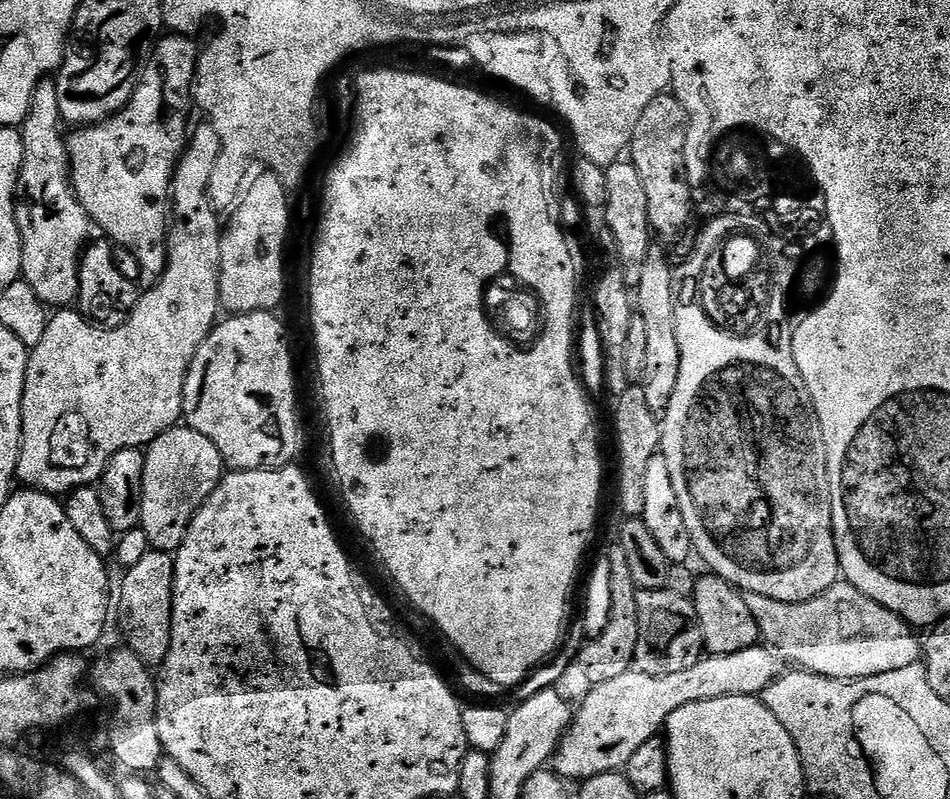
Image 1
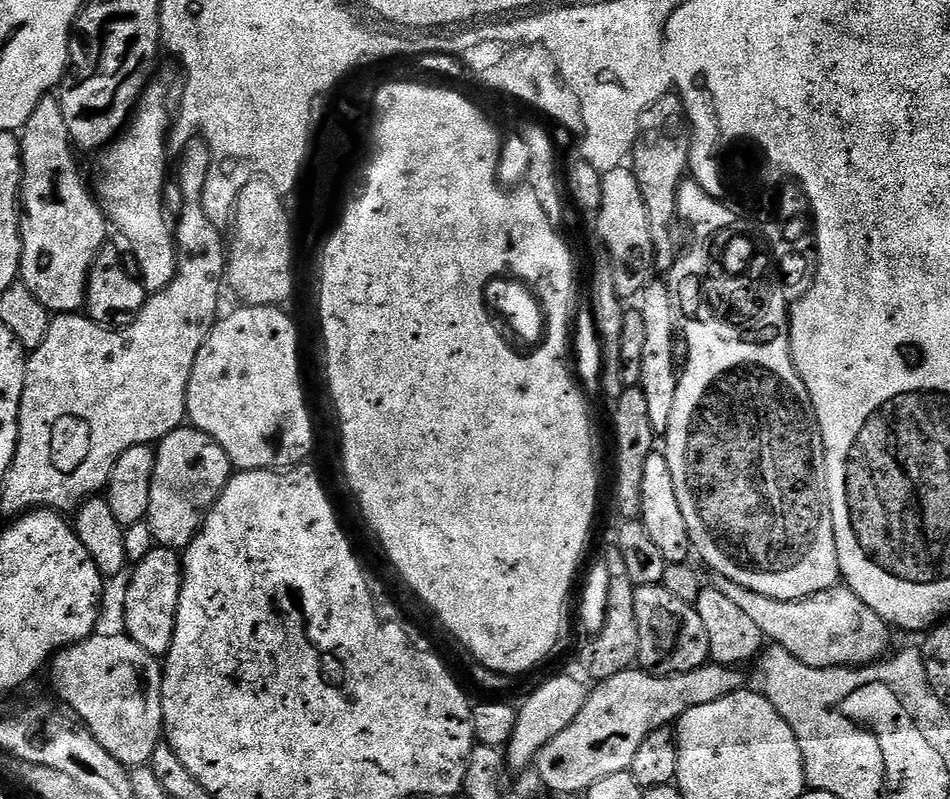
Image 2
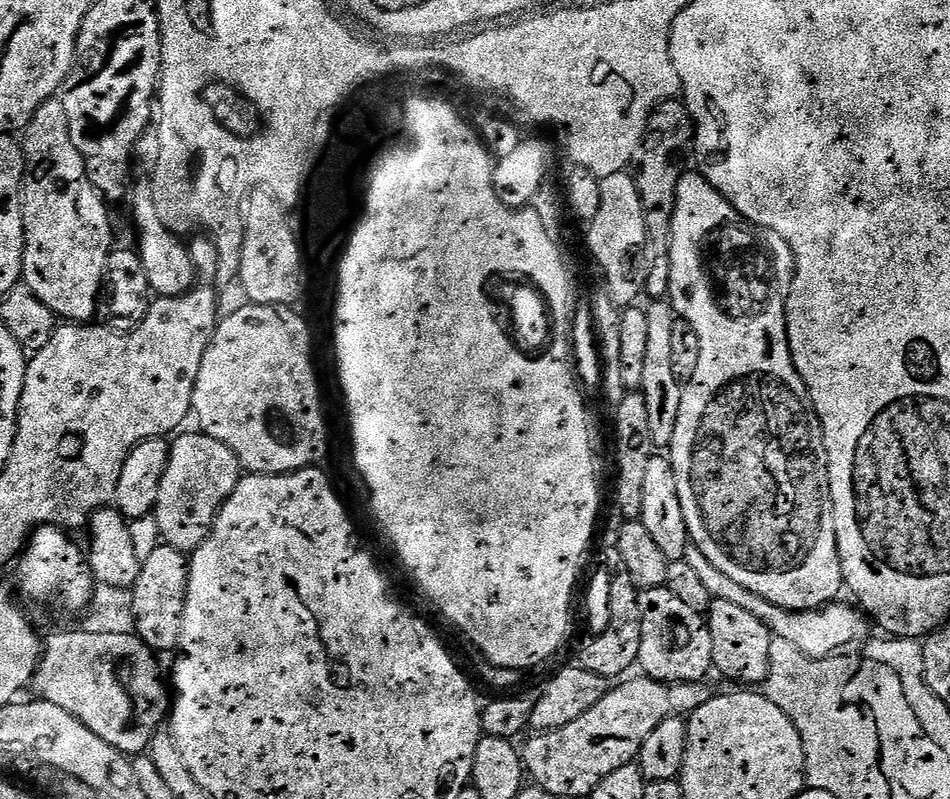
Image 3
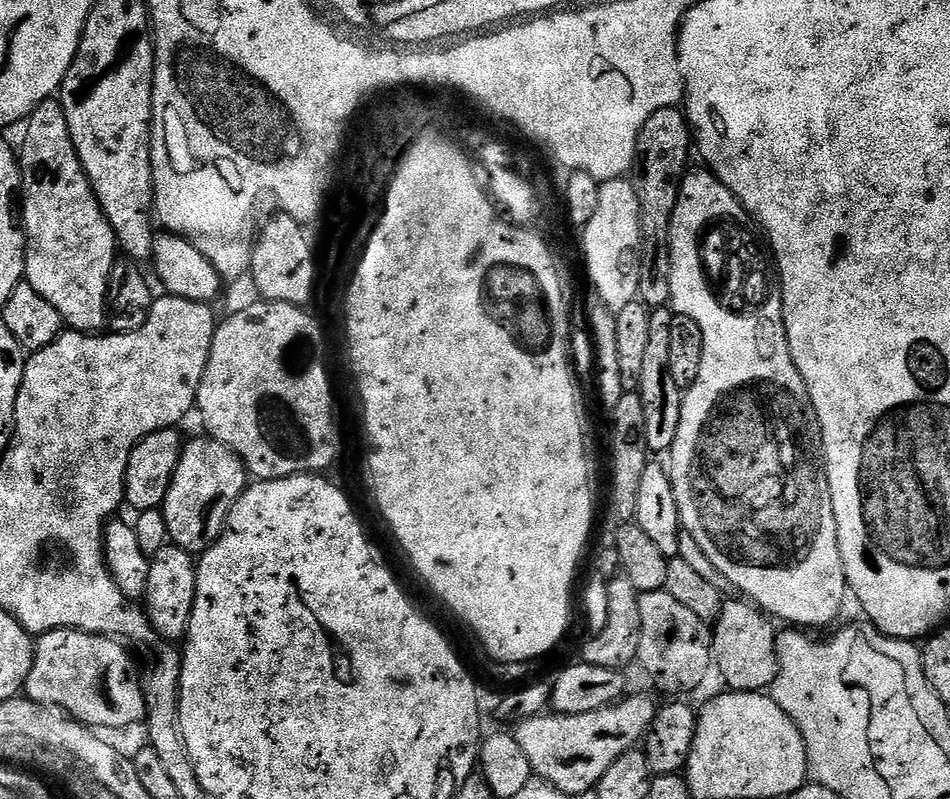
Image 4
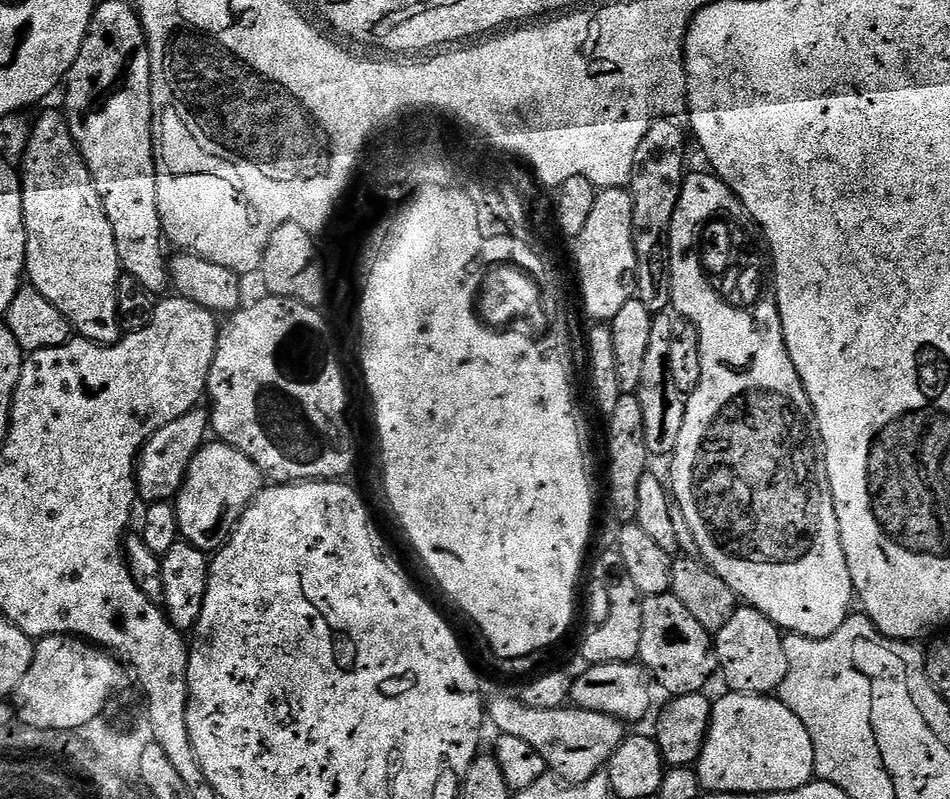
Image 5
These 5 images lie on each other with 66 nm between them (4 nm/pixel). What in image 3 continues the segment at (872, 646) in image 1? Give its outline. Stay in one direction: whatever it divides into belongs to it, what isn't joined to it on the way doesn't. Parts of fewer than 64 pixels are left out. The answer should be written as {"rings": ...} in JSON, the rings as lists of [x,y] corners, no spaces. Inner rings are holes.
{"rings":[[[690,546],[686,550],[683,560],[697,572],[700,580],[706,585],[706,590],[712,600],[734,602],[734,606],[742,606],[742,610],[749,611],[750,614],[754,614],[754,618],[763,622],[773,636],[794,642],[798,646],[798,650],[802,650],[807,656],[813,656],[819,660],[823,656],[835,656],[851,649],[848,648],[851,644],[859,645],[869,635],[869,633],[867,634],[868,624],[870,625],[869,617],[859,607],[851,608],[848,604],[833,602],[824,605],[823,608],[809,608],[806,612],[792,612],[789,608],[780,608],[776,604],[770,603],[769,600],[763,600],[761,596],[754,594],[754,590],[746,590],[746,586],[734,582],[734,578],[722,574],[722,570],[718,570],[718,566],[714,566],[714,562],[710,562],[710,558],[706,558],[706,554],[702,554],[702,550],[698,550],[695,546]]]}

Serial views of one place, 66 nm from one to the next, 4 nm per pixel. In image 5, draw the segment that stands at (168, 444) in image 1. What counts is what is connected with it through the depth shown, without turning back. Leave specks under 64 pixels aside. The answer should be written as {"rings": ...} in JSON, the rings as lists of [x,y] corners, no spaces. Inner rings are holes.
{"rings":[[[205,443],[204,447],[198,450],[198,454],[192,458],[188,473],[184,479],[184,485],[180,487],[180,493],[176,495],[174,501],[183,543],[193,544],[198,550],[209,554],[219,552],[228,543],[237,522],[242,518],[242,514],[266,484],[260,467],[250,458],[246,458],[246,454],[242,454],[238,449],[230,447],[229,444],[215,443]]]}

